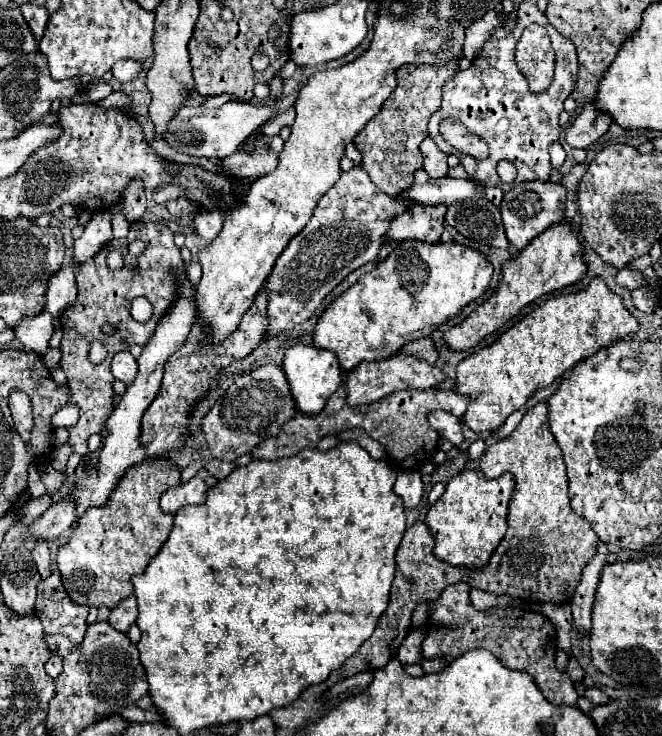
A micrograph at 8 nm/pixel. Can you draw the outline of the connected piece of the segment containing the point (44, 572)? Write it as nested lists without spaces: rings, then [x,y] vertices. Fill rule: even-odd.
[[[38,542],[36,548],[32,550],[32,556],[36,560],[36,566],[38,566],[40,576],[42,578],[48,578],[48,574],[52,574],[52,570],[50,570],[50,554],[48,554],[46,542]]]

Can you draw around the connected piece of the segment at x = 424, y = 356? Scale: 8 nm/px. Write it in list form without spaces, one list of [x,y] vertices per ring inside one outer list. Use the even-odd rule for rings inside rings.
[[[420,338],[420,340],[414,340],[410,344],[406,344],[404,348],[400,348],[400,354],[404,356],[416,356],[428,364],[434,364],[436,358],[438,358],[438,352],[434,350],[434,344],[430,338]]]

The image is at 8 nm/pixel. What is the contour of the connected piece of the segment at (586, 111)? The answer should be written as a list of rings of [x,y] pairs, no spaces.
[[[586,102],[582,106],[582,112],[566,128],[566,142],[572,148],[588,148],[608,130],[610,124],[612,116],[608,112],[600,112],[596,108],[596,102]]]

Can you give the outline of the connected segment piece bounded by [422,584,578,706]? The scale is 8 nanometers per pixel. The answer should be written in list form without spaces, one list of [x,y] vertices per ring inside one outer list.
[[[448,586],[438,600],[432,604],[430,622],[425,624],[426,638],[422,644],[422,652],[426,660],[444,658],[448,662],[456,660],[468,650],[486,648],[494,656],[498,656],[508,668],[528,672],[536,678],[542,694],[552,704],[576,706],[578,694],[572,686],[572,680],[566,672],[556,668],[556,630],[552,622],[540,612],[508,612],[502,608],[492,608],[486,612],[478,612],[468,600],[470,586]]]

